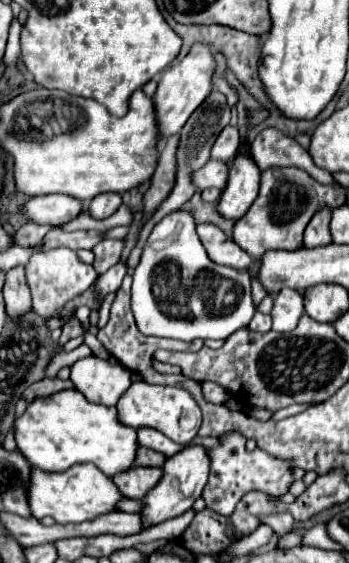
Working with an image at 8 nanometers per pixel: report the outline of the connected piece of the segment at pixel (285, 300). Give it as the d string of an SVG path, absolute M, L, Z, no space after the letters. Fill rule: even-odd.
M283 289L283 293L277 295L271 311L273 331L287 333L295 329L303 311L303 293L299 293L297 289Z

